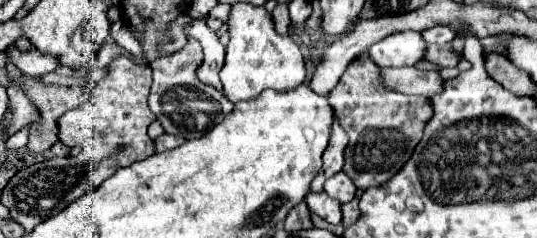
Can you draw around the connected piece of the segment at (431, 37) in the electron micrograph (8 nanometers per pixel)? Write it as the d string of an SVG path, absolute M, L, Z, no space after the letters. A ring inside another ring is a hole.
M434 26L434 28L428 28L428 30L420 32L420 34L422 34L426 44L434 44L434 42L444 44L444 42L450 42L456 32L452 32L450 26Z

